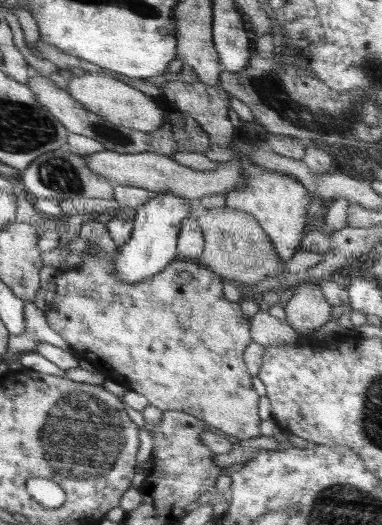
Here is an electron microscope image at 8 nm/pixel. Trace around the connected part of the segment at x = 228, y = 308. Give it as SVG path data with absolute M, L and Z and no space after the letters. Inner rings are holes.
M92 251L84 260L83 264L79 267L73 267L72 270L57 272L56 281L56 295L57 300L44 310L45 319L49 327L70 345L74 352L79 353L83 358L87 359L96 367L96 371L104 375L106 379L113 380L115 383L121 383L128 390L136 391L147 398L150 405L155 405L166 412L169 410L182 411L203 420L210 424L213 428L217 428L225 433L226 436L234 435L239 440L251 439L252 437L261 436L259 431L259 424L261 418L258 414L258 405L260 396L253 389L251 382L251 374L243 362L243 351L247 349L247 345L252 342L249 330L250 321L243 315L241 307L237 302L227 301L224 298L222 290L222 279L214 271L211 271L202 264L197 264L192 259L173 260L162 272L156 273L154 276L148 277L145 280L128 284L121 281L116 276L116 269L112 256L106 256L104 253ZM181 271L191 273L191 279L184 280L179 275Z

